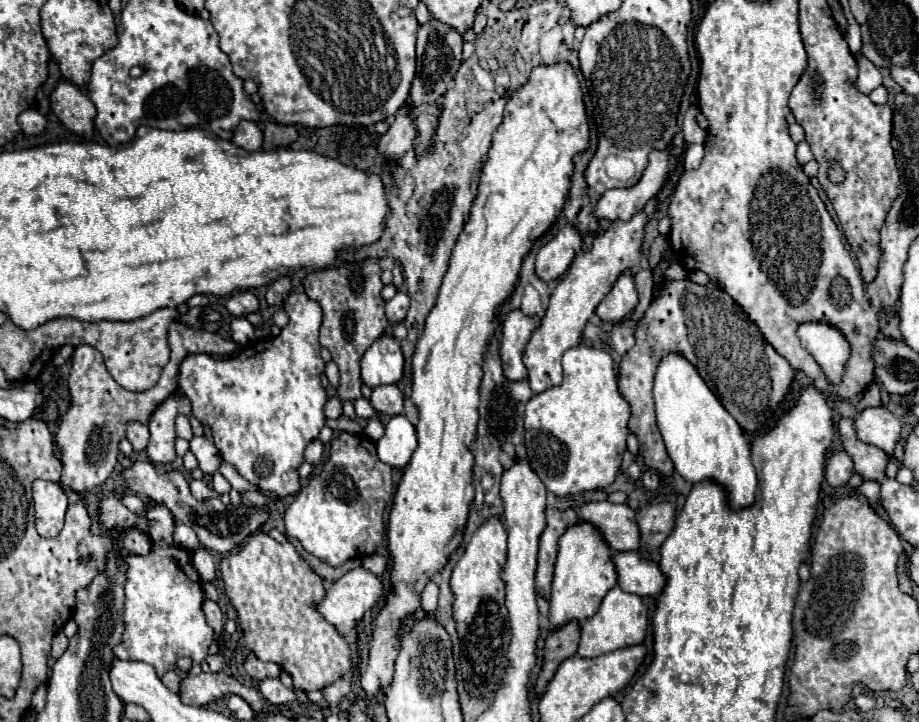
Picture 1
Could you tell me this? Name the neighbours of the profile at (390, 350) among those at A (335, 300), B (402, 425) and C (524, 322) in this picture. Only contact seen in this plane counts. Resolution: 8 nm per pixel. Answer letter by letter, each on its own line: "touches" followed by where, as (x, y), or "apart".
A: touches (362, 356)
B: apart
C: apart

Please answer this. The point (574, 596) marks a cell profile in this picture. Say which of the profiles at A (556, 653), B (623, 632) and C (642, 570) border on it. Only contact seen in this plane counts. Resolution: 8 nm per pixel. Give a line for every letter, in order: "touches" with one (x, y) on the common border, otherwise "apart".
A: touches (566, 621)
B: touches (600, 604)
C: touches (615, 568)

